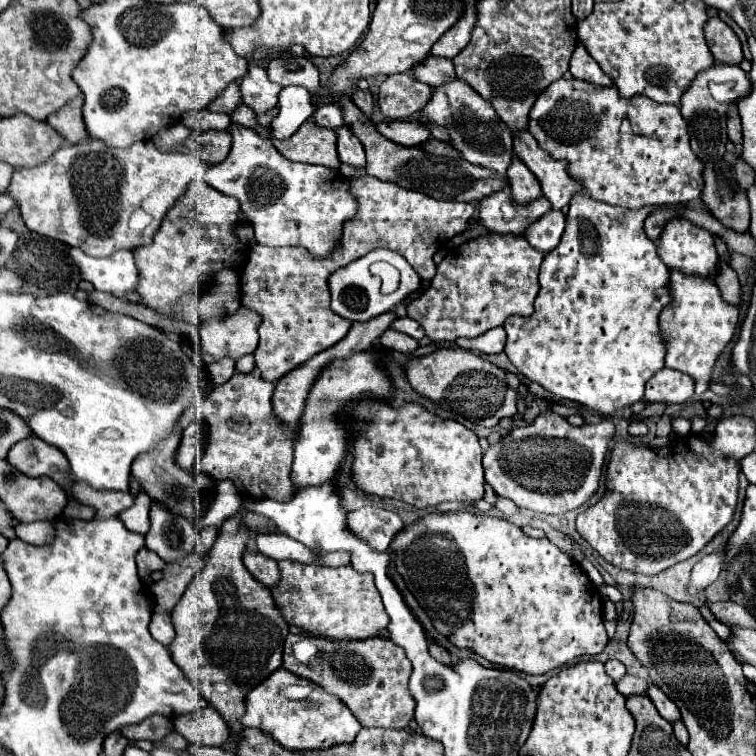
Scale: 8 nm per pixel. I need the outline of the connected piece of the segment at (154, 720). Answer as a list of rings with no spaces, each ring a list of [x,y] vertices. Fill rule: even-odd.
[[[154,715],[154,717],[146,717],[146,721],[138,723],[138,725],[126,725],[120,729],[124,737],[128,737],[130,741],[138,741],[138,739],[148,739],[148,741],[160,741],[164,739],[170,731],[172,731],[172,721],[168,717],[162,715]]]

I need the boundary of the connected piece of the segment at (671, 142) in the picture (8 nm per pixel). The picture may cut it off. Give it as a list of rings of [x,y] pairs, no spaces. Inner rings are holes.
[[[558,79],[538,95],[528,117],[530,117],[528,131],[536,137],[538,145],[550,157],[568,161],[570,177],[580,181],[584,189],[590,193],[590,197],[598,201],[606,201],[610,205],[618,205],[626,209],[700,201],[702,161],[698,161],[698,157],[694,157],[694,151],[690,149],[688,125],[682,119],[678,105],[660,105],[642,95],[636,95],[632,99],[622,99],[616,87],[602,89],[580,79]],[[639,113],[644,119],[646,117],[656,119],[656,137],[650,137],[656,143],[630,143],[630,133],[620,131],[622,125],[620,117],[637,116],[637,114],[639,116]]]

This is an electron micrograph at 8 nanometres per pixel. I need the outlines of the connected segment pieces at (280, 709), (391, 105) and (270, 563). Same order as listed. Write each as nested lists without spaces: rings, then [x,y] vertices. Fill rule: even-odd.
[[[284,667],[270,673],[270,677],[262,681],[262,685],[256,685],[246,695],[246,713],[242,717],[242,725],[258,727],[288,751],[316,751],[352,743],[356,733],[362,729],[362,725],[356,721],[356,717],[352,717],[350,709],[346,709],[346,705],[338,701],[338,697],[326,693],[320,685],[306,681],[304,677],[298,677]],[[291,685],[294,685],[295,692],[299,690],[297,685],[310,685],[312,693],[306,699],[298,699],[298,693],[291,695]]]
[[[410,73],[390,75],[380,85],[378,105],[386,119],[406,119],[424,109],[430,101],[432,87],[416,81]]]
[[[250,549],[244,551],[244,565],[266,587],[274,587],[280,579],[278,563],[274,559],[268,559],[268,557],[256,553],[256,551],[250,551]]]

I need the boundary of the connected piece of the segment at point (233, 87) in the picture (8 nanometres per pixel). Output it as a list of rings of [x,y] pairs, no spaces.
[[[230,83],[210,105],[210,111],[218,111],[218,113],[232,113],[238,105],[240,105],[242,97],[240,97],[240,87],[236,83]]]

